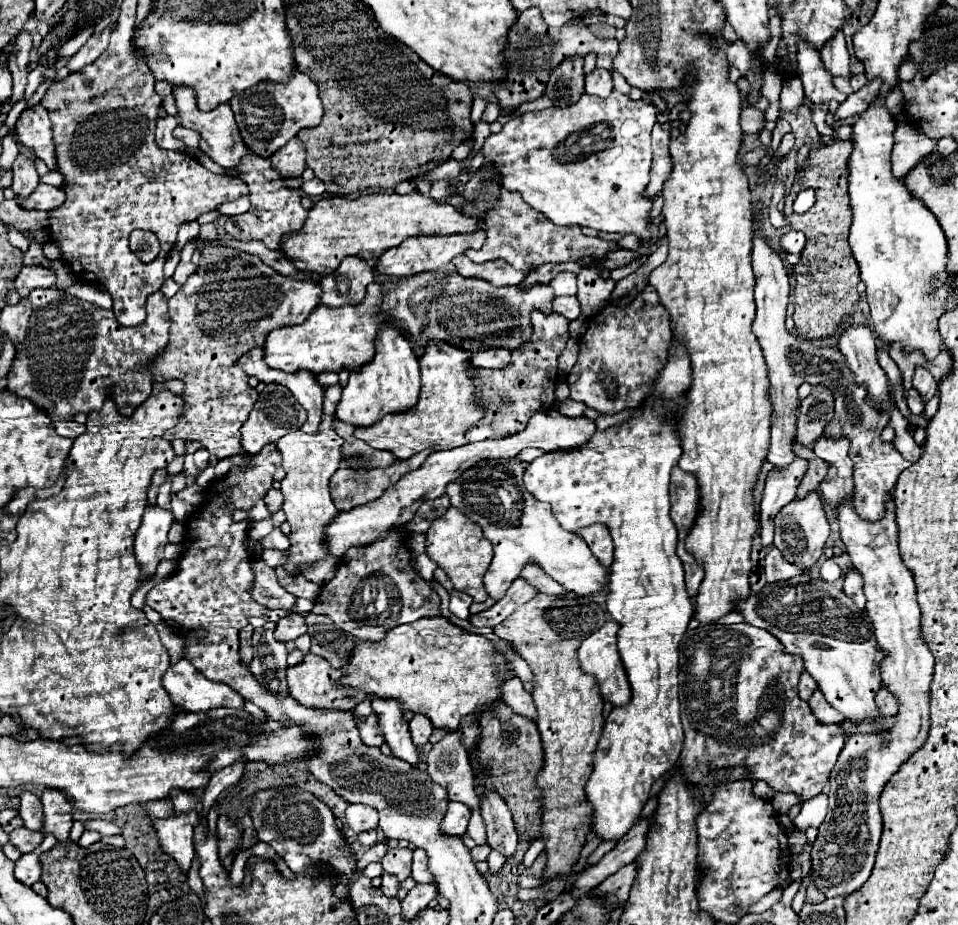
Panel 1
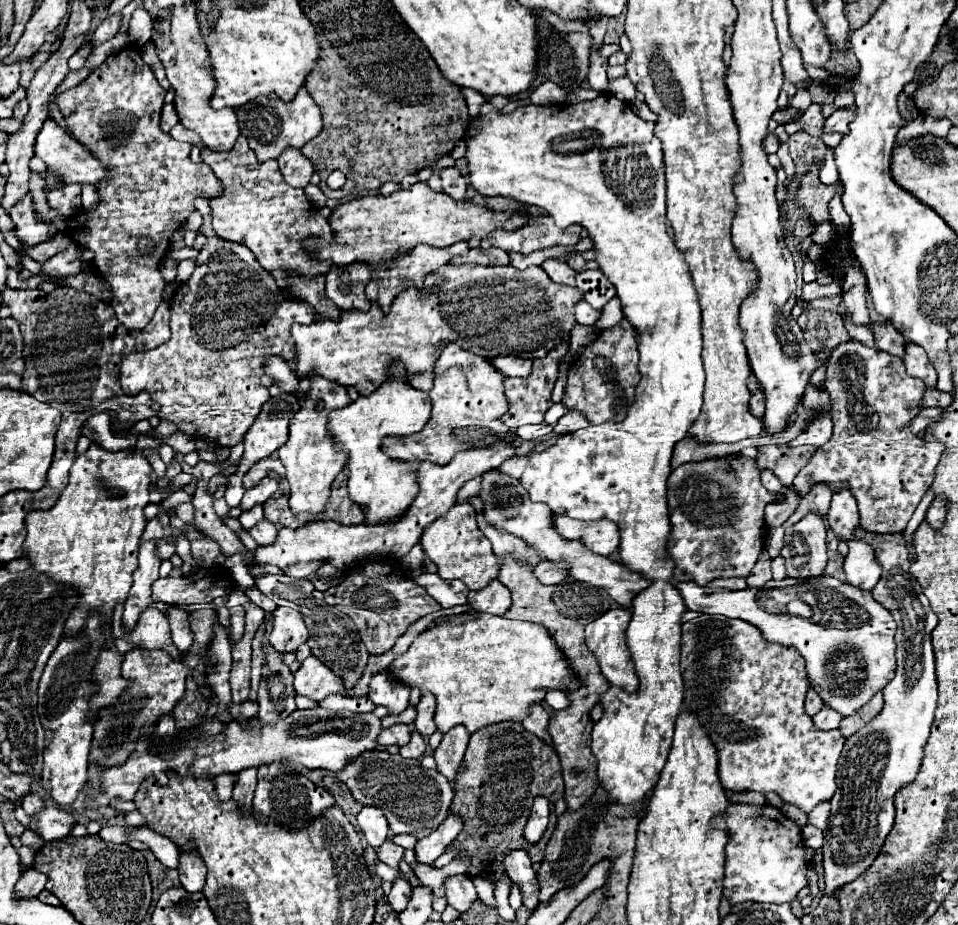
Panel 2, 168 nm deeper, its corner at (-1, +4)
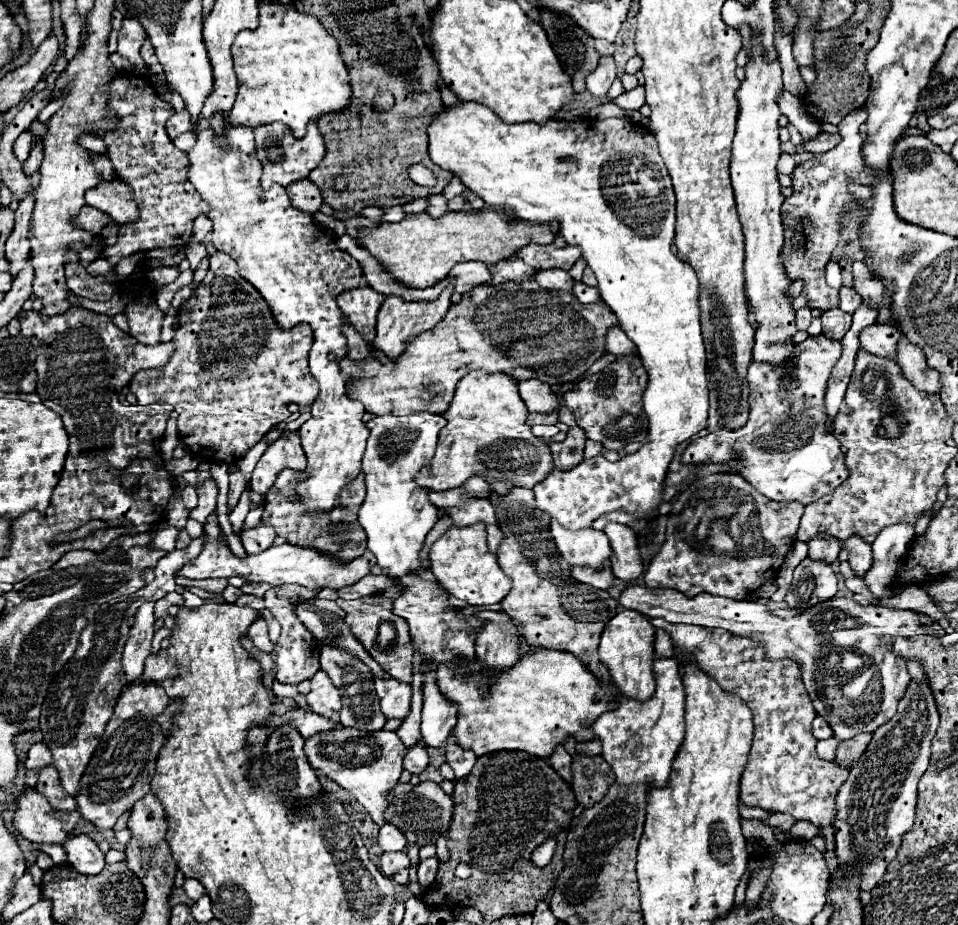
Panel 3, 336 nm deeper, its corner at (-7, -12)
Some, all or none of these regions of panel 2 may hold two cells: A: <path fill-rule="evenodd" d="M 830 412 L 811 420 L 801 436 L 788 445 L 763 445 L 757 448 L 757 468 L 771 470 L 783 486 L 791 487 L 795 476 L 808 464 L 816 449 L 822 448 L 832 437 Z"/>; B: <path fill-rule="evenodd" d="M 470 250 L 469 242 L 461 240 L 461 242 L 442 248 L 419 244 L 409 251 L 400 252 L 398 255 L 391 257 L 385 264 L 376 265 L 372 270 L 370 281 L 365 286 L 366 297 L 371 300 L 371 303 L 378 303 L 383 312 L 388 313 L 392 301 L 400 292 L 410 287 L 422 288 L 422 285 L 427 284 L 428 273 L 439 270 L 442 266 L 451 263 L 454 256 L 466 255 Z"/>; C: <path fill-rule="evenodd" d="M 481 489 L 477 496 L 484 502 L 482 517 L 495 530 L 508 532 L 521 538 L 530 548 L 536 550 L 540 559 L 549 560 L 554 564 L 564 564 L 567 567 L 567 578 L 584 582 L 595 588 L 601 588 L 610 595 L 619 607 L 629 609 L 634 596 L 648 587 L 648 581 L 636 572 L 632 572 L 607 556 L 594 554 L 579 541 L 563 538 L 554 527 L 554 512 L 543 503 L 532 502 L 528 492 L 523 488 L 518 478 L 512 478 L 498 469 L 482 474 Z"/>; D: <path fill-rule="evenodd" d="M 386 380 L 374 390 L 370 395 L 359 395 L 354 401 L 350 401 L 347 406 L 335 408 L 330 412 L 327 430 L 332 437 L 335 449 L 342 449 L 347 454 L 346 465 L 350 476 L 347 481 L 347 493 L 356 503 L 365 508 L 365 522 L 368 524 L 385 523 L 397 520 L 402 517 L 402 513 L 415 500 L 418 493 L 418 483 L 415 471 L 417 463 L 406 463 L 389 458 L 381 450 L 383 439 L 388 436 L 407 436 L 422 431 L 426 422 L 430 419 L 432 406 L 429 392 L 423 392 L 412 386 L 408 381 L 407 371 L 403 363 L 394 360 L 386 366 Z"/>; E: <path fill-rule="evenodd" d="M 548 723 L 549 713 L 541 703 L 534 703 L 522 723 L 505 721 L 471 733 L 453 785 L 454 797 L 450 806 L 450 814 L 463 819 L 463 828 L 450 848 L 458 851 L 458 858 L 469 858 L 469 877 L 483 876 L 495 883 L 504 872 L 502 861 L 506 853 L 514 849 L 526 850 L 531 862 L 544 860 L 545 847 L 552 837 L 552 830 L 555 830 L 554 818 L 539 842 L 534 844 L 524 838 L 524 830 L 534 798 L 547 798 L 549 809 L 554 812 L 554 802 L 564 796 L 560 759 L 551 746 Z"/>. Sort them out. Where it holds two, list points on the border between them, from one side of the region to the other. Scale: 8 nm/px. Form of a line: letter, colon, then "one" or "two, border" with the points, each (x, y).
A: two, border (786, 447), (811, 446), (815, 449)
B: one
C: one
D: one
E: two, border (520, 724), (535, 734), (550, 744)

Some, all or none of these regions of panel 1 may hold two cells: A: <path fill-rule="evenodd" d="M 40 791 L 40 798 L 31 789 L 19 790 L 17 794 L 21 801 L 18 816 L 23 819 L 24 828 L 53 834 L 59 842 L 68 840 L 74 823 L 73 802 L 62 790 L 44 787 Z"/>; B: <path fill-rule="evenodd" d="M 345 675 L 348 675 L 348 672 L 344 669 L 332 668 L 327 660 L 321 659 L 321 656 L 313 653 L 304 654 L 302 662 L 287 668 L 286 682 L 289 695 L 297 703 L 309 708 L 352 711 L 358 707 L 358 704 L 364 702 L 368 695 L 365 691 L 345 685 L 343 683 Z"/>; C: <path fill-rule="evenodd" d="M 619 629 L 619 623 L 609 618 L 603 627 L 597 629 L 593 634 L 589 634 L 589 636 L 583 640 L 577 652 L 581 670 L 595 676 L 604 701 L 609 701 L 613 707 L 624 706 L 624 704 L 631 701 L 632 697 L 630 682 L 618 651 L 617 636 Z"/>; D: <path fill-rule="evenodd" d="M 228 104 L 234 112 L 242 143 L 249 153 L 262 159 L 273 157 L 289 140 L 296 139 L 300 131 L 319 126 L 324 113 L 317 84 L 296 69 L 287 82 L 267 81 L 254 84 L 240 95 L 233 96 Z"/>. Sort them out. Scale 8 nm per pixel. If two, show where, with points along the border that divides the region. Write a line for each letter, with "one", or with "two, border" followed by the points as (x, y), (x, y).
A: two, border (40, 798), (43, 815), (41, 825), (43, 833)
B: one
C: one
D: one

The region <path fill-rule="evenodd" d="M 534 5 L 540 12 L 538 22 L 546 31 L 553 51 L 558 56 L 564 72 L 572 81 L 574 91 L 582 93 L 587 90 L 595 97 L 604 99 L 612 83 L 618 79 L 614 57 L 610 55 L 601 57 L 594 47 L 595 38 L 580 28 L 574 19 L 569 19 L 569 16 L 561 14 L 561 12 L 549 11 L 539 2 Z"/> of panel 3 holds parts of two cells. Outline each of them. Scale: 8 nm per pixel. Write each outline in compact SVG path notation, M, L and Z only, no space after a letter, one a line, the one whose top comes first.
M539 2L534 5L538 9L538 12L540 12L538 22L546 31L553 51L558 56L564 72L566 72L566 75L572 81L574 91L576 93L586 91L586 78L596 69L601 57L594 47L595 38L592 38L583 28L580 28L574 19L569 19L569 16L561 14L561 12L549 11Z
M613 56L600 57L598 66L590 73L585 81L586 90L595 97L604 99L612 83L618 79L617 66Z

